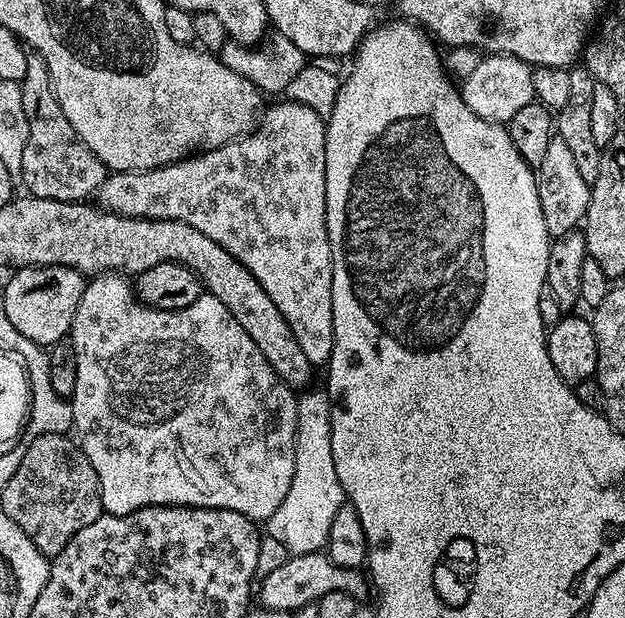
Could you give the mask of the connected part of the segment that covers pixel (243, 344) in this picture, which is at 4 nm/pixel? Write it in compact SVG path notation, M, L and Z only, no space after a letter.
M103 273L94 276L86 284L83 295L79 299L79 307L75 307L75 319L69 328L68 340L72 341L73 350L75 351L75 391L71 398L73 429L75 430L76 440L87 455L91 467L95 467L97 472L97 478L101 484L101 508L104 512L111 515L127 515L131 511L139 511L143 507L151 507L152 505L189 505L192 509L239 511L258 523L268 522L269 517L275 515L275 507L279 507L279 503L283 503L283 499L287 499L287 490L291 488L291 479L295 475L297 397L294 390L285 385L283 379L279 379L279 375L275 375L271 363L267 363L267 359L263 359L263 351L259 351L259 347L255 347L255 339L251 339L251 335L247 335L247 331L243 331L239 319L235 319L235 315L231 315L231 311L227 311L227 307L223 307L223 303L219 303L219 299L203 295L198 301L191 303L191 307L183 307L182 309L151 309L149 306L144 305L142 301L137 300L137 294L128 276L119 273Z

